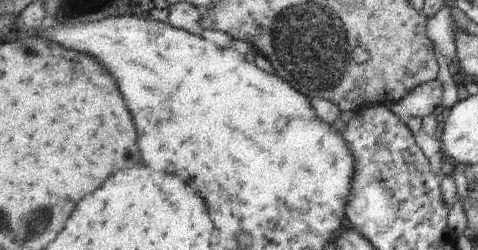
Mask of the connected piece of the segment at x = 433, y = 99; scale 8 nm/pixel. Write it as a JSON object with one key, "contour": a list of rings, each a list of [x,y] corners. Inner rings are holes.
{"contour":[[[433,80],[416,87],[406,98],[390,105],[390,110],[398,117],[425,117],[437,112],[441,103],[443,86],[439,80]]]}

